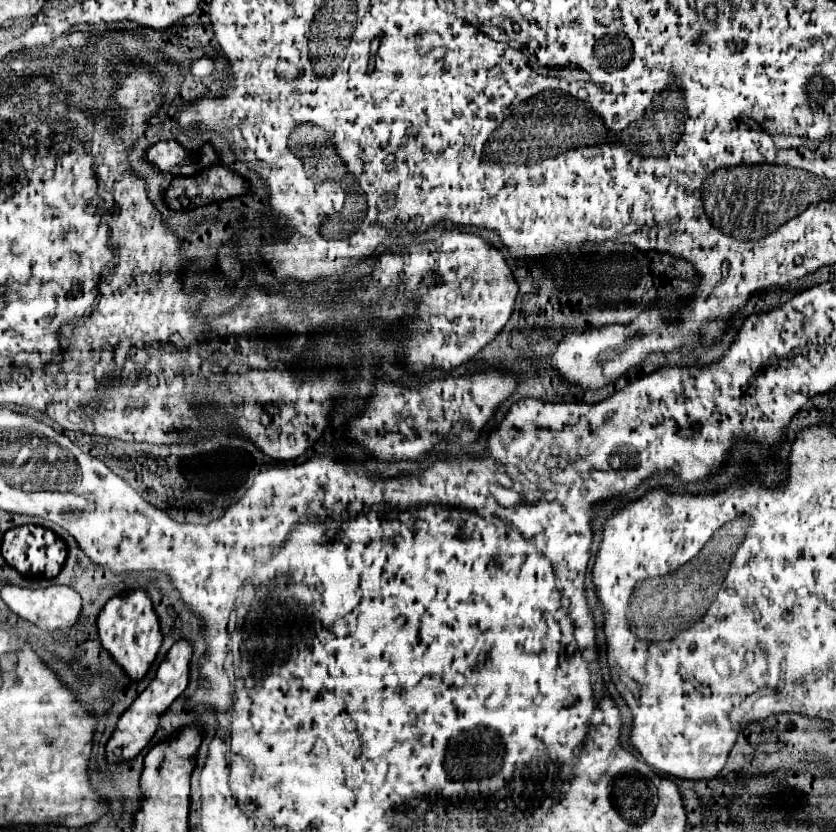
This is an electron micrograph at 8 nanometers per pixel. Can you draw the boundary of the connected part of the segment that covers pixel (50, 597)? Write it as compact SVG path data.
M3 586L1 588L1 596L5 600L5 604L23 620L39 626L41 630L63 630L63 628L71 628L77 624L79 616L81 616L81 596L71 588L71 586L47 586L47 588L19 588L19 586Z

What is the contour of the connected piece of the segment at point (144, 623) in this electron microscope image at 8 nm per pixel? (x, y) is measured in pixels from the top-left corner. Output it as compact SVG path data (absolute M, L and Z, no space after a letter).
M133 590L127 596L111 598L97 618L97 632L101 648L123 668L131 680L141 680L147 674L163 640L157 614L145 590Z

